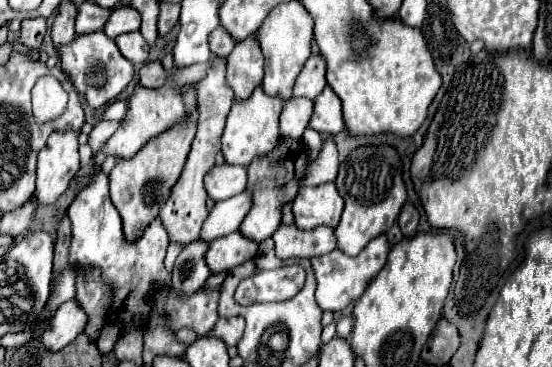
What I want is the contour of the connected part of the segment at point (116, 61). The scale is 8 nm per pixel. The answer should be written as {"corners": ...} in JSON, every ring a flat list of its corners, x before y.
{"corners":[[105,32,75,36,73,44,59,48,59,58,61,68,71,78,75,90,85,98,85,102,93,110,109,104,119,92,127,88,127,84,135,76,135,66,127,58,123,58,117,44,109,36,105,36]]}

